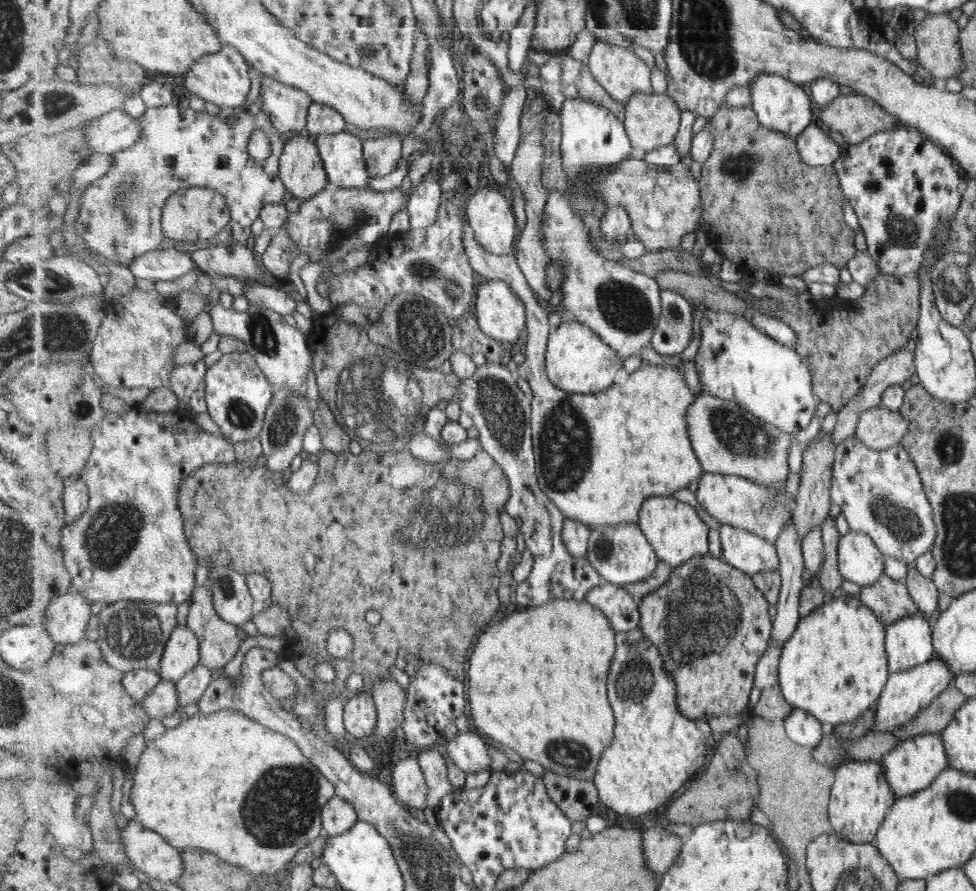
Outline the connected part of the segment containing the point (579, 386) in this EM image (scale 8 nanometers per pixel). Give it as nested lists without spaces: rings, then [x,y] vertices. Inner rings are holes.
[[[563,319],[548,341],[546,353],[546,370],[548,378],[567,393],[591,394],[601,393],[613,386],[615,376],[623,368],[623,359],[617,351],[609,347],[591,326],[578,320]]]

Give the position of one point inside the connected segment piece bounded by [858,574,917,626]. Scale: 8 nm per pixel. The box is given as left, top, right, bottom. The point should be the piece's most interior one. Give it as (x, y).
(887, 598)

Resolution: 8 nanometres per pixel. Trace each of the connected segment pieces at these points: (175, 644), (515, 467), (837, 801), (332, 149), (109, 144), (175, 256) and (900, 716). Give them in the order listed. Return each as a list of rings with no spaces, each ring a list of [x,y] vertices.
[[[187,625],[173,631],[161,661],[160,676],[166,681],[179,682],[200,664],[200,638]]]
[[[485,362],[473,377],[460,380],[458,384],[462,386],[457,399],[462,412],[473,418],[482,448],[509,478],[512,495],[505,509],[511,517],[519,517],[522,521],[520,530],[524,544],[534,560],[528,577],[517,584],[513,607],[541,606],[557,598],[585,601],[589,591],[604,580],[591,561],[583,557],[577,559],[568,549],[562,537],[565,515],[540,487],[531,447],[531,398],[517,386],[516,378],[504,363]]]
[[[853,761],[836,768],[829,813],[833,833],[851,844],[874,844],[884,816],[895,804],[893,791],[878,761]]]
[[[343,131],[313,139],[320,147],[329,182],[346,189],[369,188],[373,176],[364,157],[364,136]]]
[[[120,109],[90,120],[85,127],[89,144],[93,142],[93,150],[99,154],[105,154],[107,148],[111,154],[128,149],[143,136],[140,120]]]
[[[173,248],[149,251],[128,265],[137,278],[145,278],[153,283],[159,280],[174,281],[191,270],[198,271],[189,253]]]
[[[936,654],[931,660],[917,665],[913,669],[889,673],[888,684],[881,690],[877,699],[877,716],[875,730],[892,732],[897,725],[911,720],[920,709],[927,706],[953,680],[953,674],[946,662],[938,659]]]

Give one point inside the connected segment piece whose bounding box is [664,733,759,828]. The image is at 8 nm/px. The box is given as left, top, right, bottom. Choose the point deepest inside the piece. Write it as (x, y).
(727, 789)

